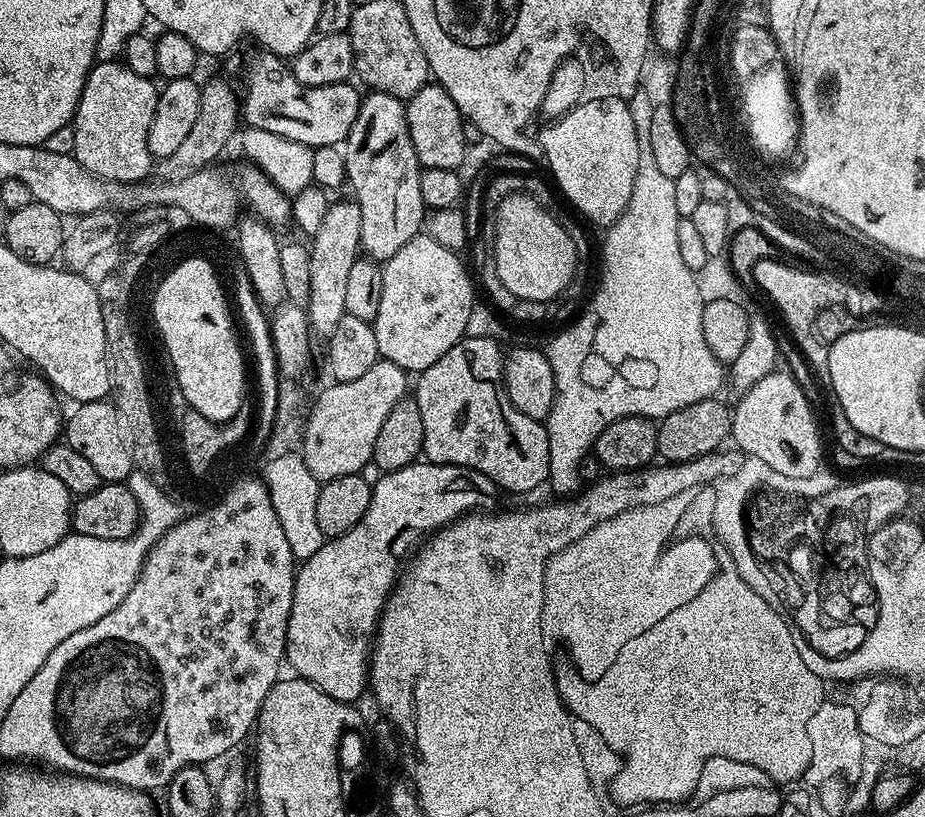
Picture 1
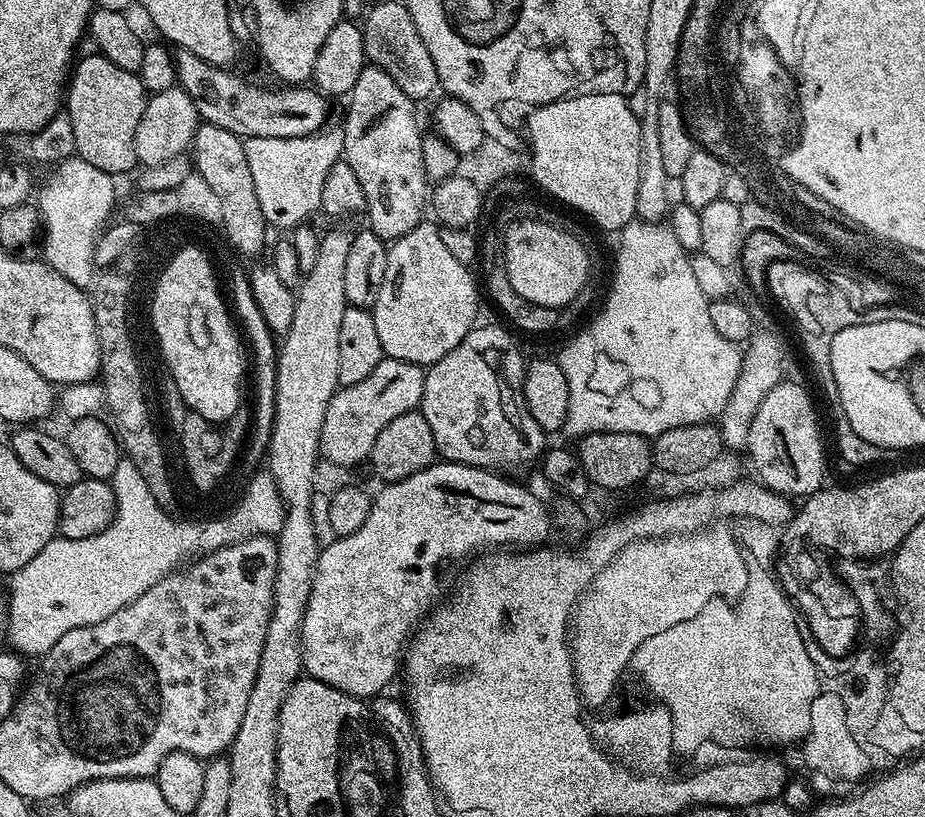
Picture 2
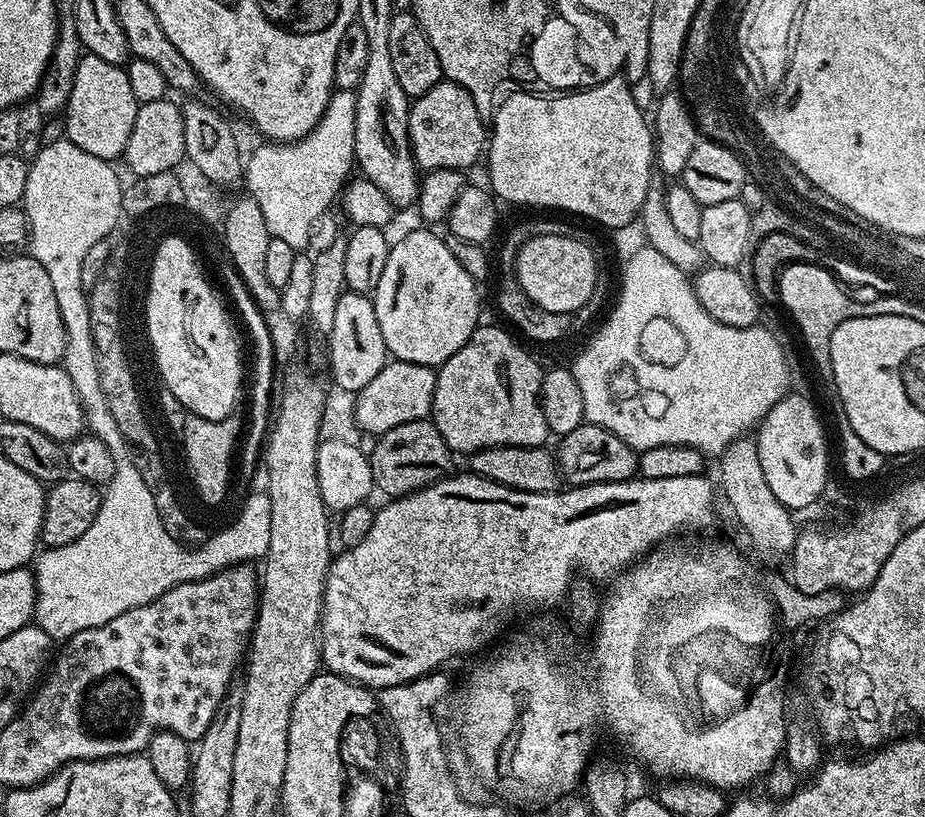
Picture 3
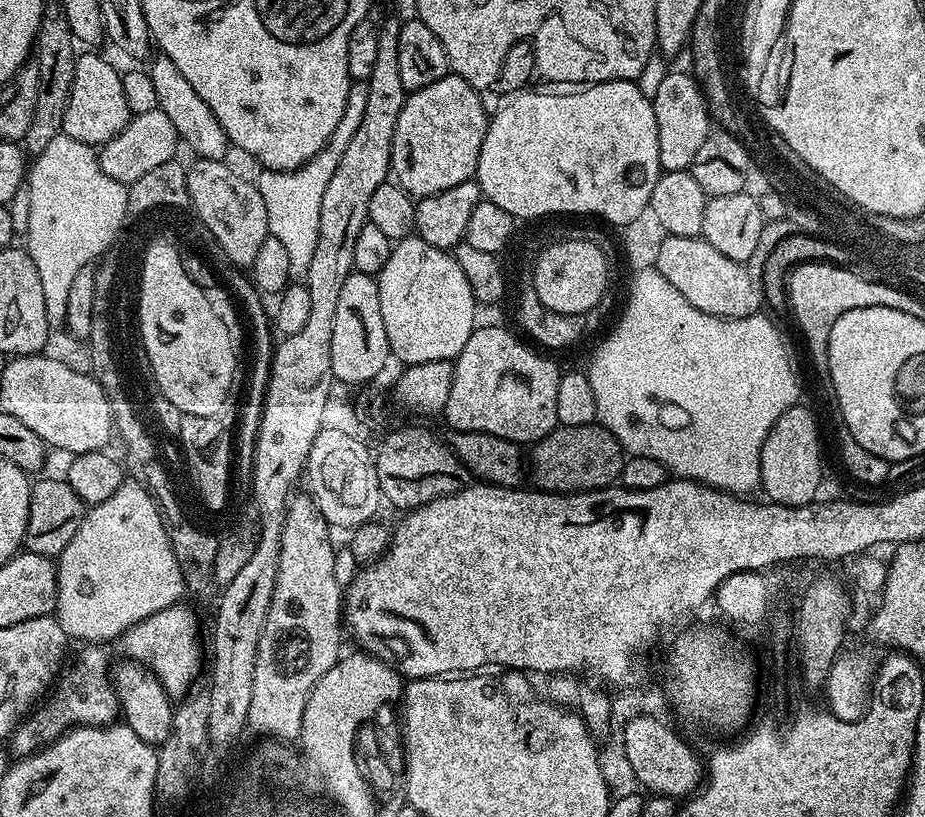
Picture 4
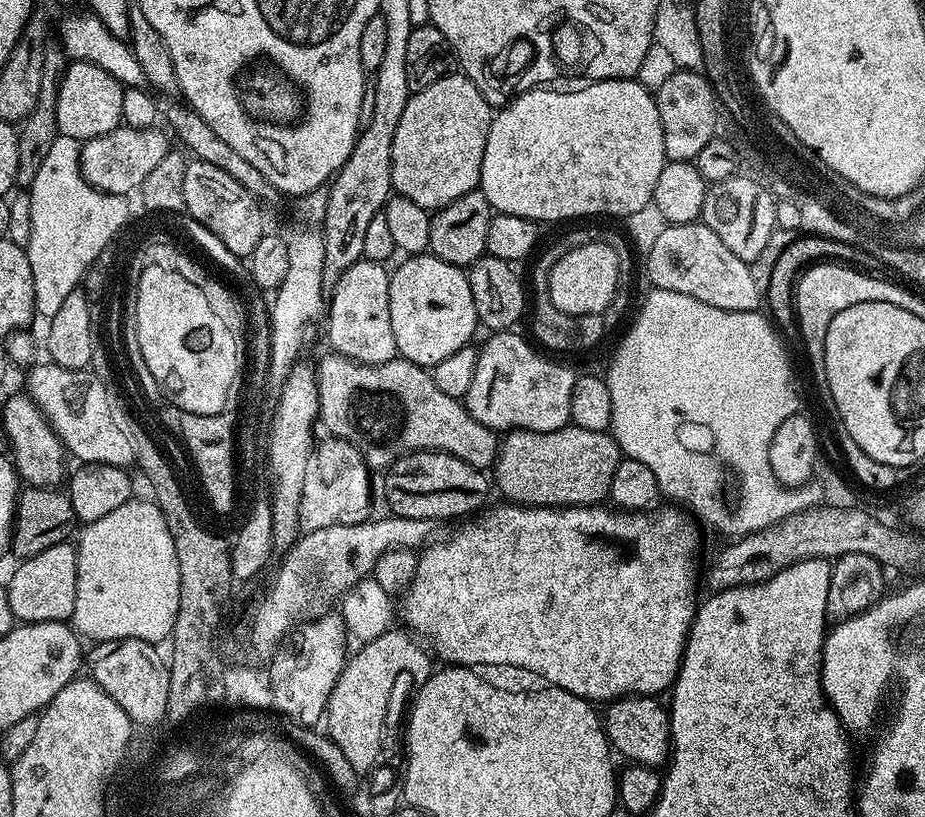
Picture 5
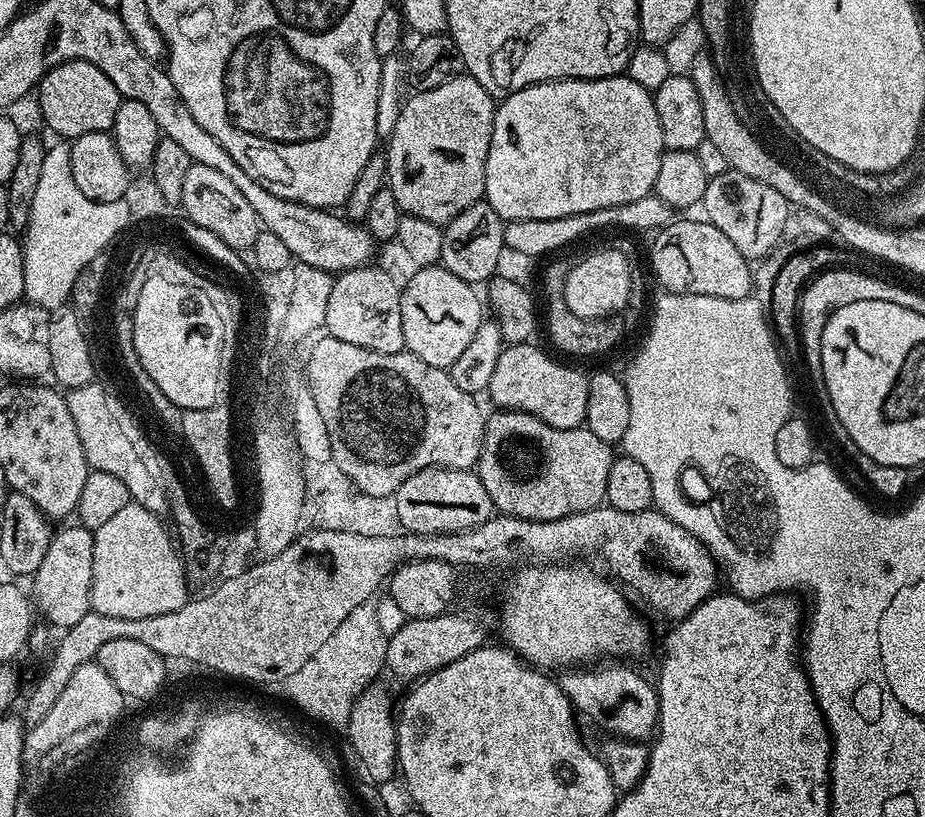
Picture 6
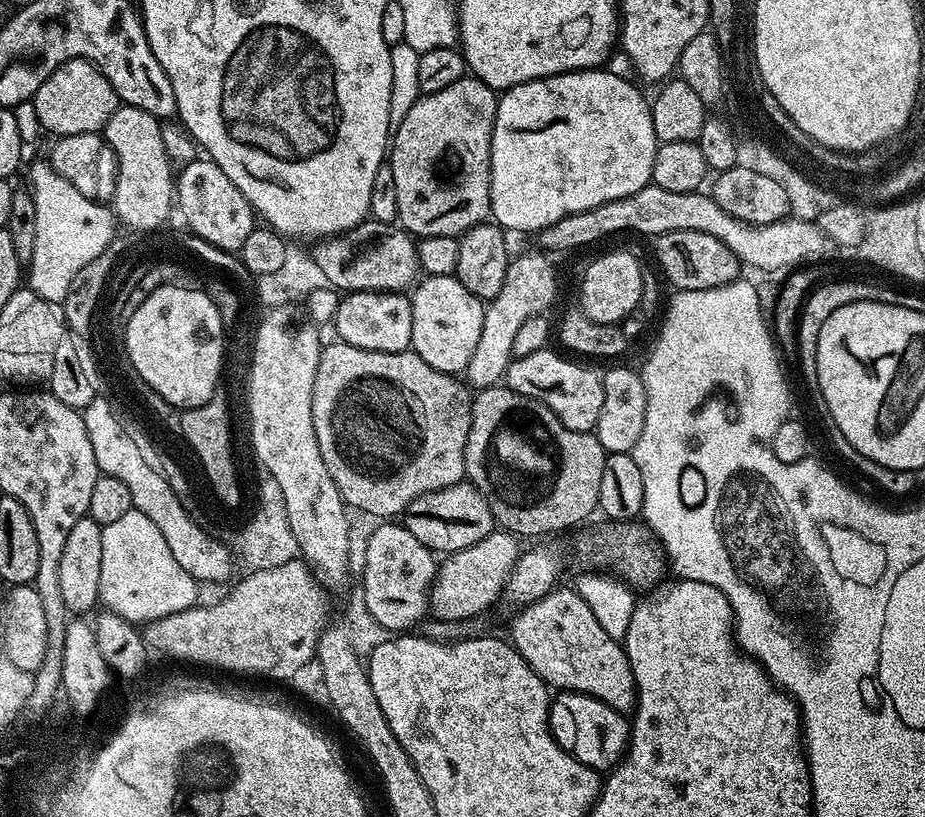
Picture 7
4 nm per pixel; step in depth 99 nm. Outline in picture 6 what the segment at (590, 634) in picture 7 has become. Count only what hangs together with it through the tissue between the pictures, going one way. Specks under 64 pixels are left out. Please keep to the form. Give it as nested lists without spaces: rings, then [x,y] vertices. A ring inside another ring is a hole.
[[[604,662],[599,666],[576,666],[565,671],[558,683],[581,717],[589,716],[613,737],[644,742],[655,733],[660,723],[660,698],[653,681],[651,684],[646,677],[639,676],[634,669],[624,664],[627,663]]]

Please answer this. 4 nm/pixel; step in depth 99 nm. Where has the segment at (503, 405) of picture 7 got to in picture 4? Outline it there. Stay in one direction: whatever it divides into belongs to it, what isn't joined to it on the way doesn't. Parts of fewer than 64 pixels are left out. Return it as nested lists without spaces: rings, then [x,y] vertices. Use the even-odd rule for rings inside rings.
[[[599,423],[586,426],[558,426],[549,436],[536,441],[530,448],[530,480],[542,492],[592,492],[596,488],[611,488],[619,481],[626,453],[620,443],[613,438]]]

